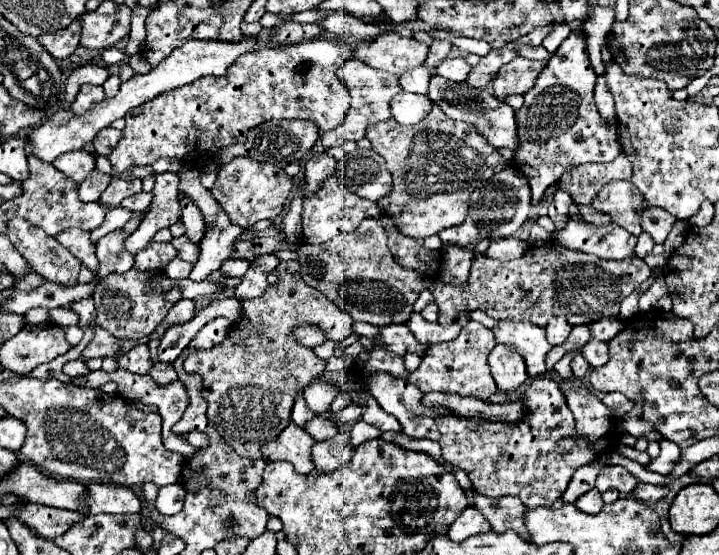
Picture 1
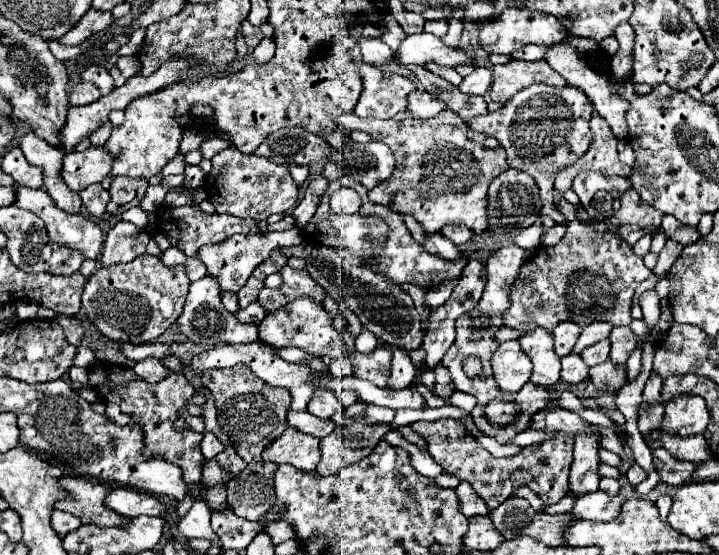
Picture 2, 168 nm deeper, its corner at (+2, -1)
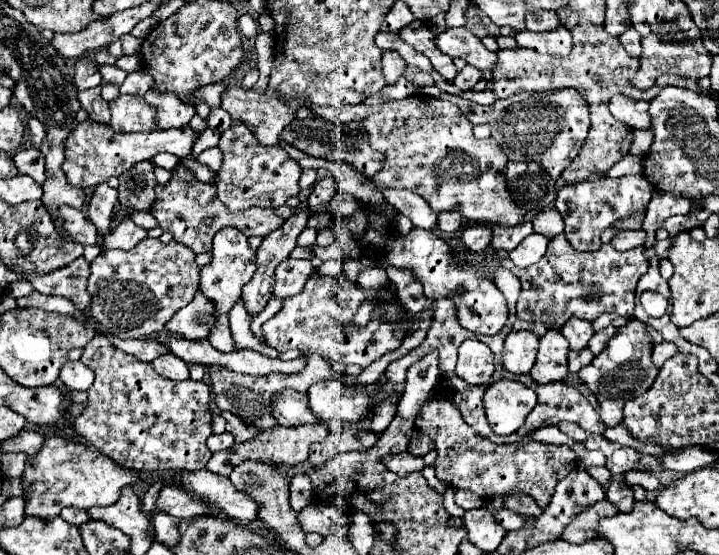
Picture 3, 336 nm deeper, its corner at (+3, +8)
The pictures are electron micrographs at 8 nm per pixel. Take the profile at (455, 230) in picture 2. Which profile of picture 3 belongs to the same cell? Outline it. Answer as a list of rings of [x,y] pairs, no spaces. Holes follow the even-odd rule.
[[[445,212],[445,214],[439,214],[439,218],[437,218],[437,228],[441,230],[441,232],[455,232],[455,230],[459,230],[461,228],[461,224],[463,224],[463,218],[461,218],[461,214],[453,214],[453,212]]]

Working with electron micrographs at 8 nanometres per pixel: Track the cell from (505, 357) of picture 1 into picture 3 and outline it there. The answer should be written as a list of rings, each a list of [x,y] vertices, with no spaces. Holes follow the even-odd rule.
[[[511,332],[505,340],[503,364],[513,374],[529,374],[537,360],[539,336],[533,332]]]

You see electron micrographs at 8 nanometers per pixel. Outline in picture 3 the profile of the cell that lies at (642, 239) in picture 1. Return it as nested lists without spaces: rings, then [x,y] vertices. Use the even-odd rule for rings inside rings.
[[[623,230],[623,232],[617,232],[615,238],[611,240],[613,248],[615,250],[621,250],[621,252],[631,250],[631,248],[637,248],[643,242],[645,242],[645,232],[643,230],[637,230],[637,232],[635,230]]]

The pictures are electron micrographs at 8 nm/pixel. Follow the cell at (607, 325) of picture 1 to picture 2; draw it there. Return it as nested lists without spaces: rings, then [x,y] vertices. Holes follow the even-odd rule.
[[[614,327],[614,329],[610,331],[610,337],[608,337],[608,339],[610,339],[610,345],[612,345],[612,349],[610,349],[610,359],[612,359],[614,363],[626,365],[630,353],[632,353],[634,347],[636,347],[636,337],[634,337],[634,333],[630,331],[630,327]]]

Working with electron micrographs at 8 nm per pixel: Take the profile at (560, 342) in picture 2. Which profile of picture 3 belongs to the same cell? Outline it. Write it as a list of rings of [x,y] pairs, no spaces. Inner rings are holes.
[[[573,318],[573,320],[569,320],[569,322],[561,328],[561,334],[569,340],[571,350],[579,352],[579,350],[583,350],[583,348],[587,346],[589,338],[591,338],[595,332],[593,332],[591,322],[583,322],[581,318]]]

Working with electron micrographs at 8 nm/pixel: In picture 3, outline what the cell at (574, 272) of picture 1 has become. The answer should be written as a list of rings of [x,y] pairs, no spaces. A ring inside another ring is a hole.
[[[565,234],[553,238],[547,254],[533,266],[519,270],[509,258],[503,260],[521,280],[521,296],[517,302],[517,318],[541,320],[549,328],[559,330],[569,318],[583,318],[593,322],[603,312],[631,316],[635,308],[635,286],[647,272],[647,258],[643,248],[617,252],[611,244],[603,244],[597,252],[577,252],[569,246]]]

